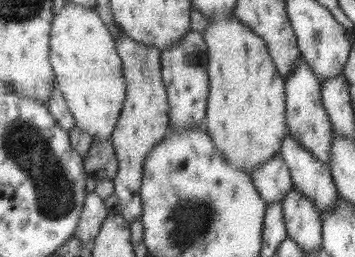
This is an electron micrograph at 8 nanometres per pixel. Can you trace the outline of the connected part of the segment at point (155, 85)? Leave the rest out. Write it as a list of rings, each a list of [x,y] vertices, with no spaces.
[[[119,28],[118,33],[120,36],[115,43],[123,65],[126,100],[124,100],[124,107],[118,116],[118,123],[111,137],[118,162],[118,171],[112,183],[114,184],[113,193],[118,197],[118,213],[130,224],[141,217],[143,206],[140,189],[144,177],[144,160],[148,152],[167,135],[170,104],[161,76],[160,48],[134,41],[124,34],[122,28]]]

